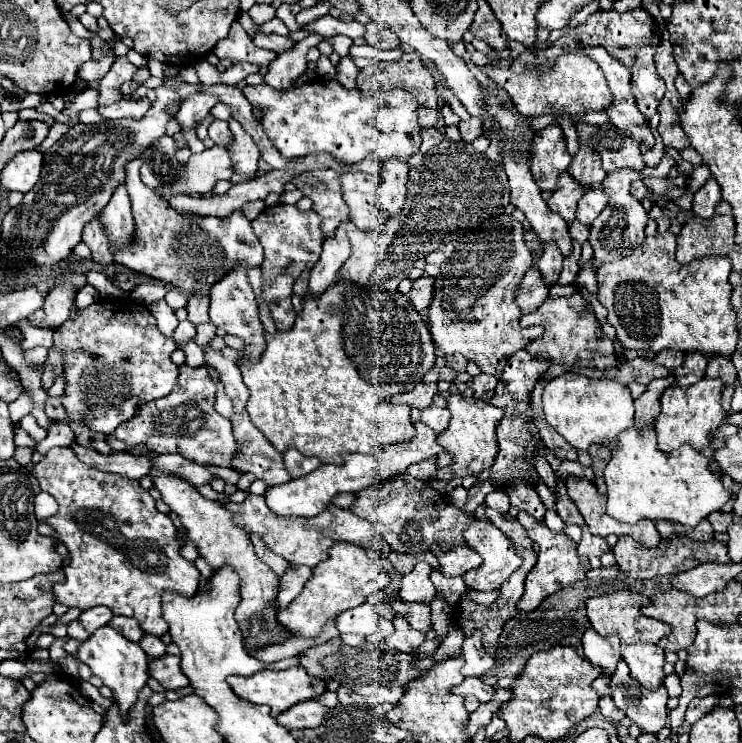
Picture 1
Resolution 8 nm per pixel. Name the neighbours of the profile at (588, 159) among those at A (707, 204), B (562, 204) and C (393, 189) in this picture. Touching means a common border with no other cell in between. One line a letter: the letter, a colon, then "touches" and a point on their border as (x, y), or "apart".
A: apart
B: touches (575, 181)
C: apart

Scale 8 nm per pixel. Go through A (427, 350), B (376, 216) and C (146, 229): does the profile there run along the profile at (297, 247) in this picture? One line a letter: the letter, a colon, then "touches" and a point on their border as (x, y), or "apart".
A: touches (291, 327)
B: apart
C: touches (258, 241)

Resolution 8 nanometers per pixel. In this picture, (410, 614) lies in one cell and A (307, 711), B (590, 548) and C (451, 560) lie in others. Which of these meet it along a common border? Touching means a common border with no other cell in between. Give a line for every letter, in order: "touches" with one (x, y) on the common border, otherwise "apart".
A: apart
B: apart
C: apart

